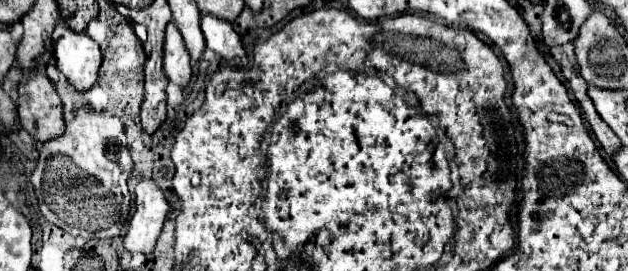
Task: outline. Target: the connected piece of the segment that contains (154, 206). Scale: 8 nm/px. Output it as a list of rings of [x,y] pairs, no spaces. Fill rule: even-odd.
[[[141,181],[135,189],[135,195],[137,211],[129,221],[129,231],[123,239],[123,245],[129,253],[149,255],[155,249],[165,215],[171,207],[155,181]]]

